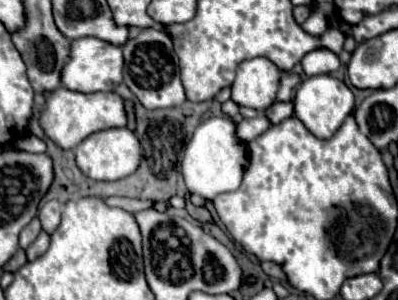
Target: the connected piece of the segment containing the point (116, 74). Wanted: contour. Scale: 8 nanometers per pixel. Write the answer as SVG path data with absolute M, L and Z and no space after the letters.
M82 37L72 41L70 61L62 71L62 85L72 91L96 93L96 91L114 91L122 83L122 49L118 45L106 43L94 37Z

